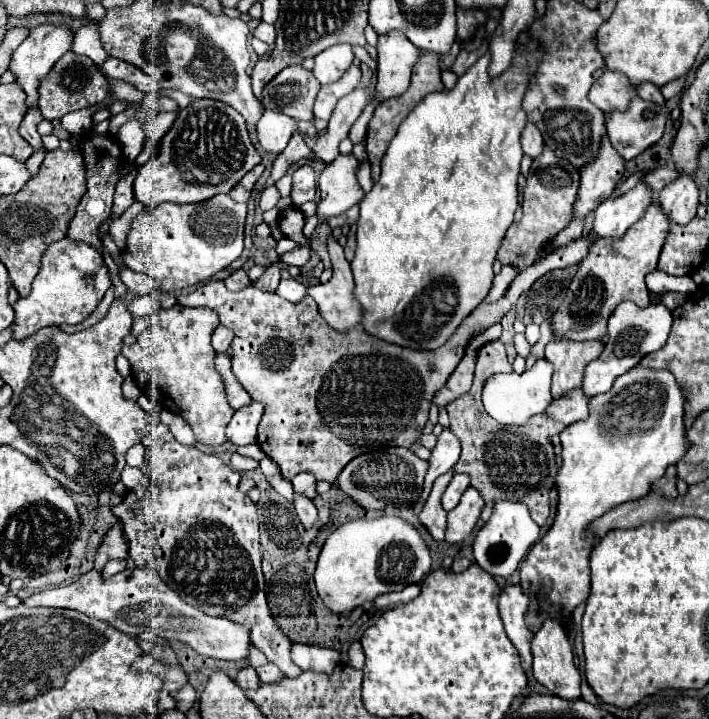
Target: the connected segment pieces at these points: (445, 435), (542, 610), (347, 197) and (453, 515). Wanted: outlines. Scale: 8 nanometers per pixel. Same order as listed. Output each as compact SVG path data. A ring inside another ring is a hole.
M444 429L438 437L438 443L436 447L432 449L432 455L430 455L430 469L426 473L426 481L424 481L424 489L422 489L422 501L418 501L418 505L414 507L414 513L418 515L430 495L430 489L432 489L432 483L438 475L450 471L456 461L460 457L460 441L458 437L452 433L452 429Z
M632 367L628 373L620 375L612 389L602 393L602 395L596 395L588 401L588 409L590 409L590 415L586 421L578 421L574 425L568 425L562 433L560 433L560 439L562 439L562 467L558 469L558 477L556 477L556 487L558 487L558 509L556 509L556 517L554 517L554 523L552 527L548 529L548 533L544 537L540 537L540 541L536 541L532 545L532 549L528 551L522 567L520 567L520 585L522 585L522 593L526 593L528 597L534 597L530 599L530 609L526 611L526 617L530 617L530 629L534 629L534 633L542 627L542 621L544 619L558 619L560 623L570 623L572 619L572 611L584 603L588 599L590 592L590 569L589 569L589 555L590 547L594 545L594 535L588 533L588 527L594 519L602 517L604 513L608 513L610 509L614 509L616 505L622 505L622 503L628 503L628 501L636 501L636 499L642 499L646 497L652 489L652 483L656 479L660 479L666 471L668 465L674 465L678 463L686 449L688 449L688 443L686 443L686 429L684 429L684 401L682 401L682 391L680 391L680 385L676 383L676 379L670 375L670 371L652 371L652 369L646 369L646 367Z
M350 153L350 155L338 155L320 173L320 177L318 177L318 191L320 191L318 213L324 219L344 213L352 205L360 203L360 199L364 197L364 191L356 179L358 167L360 167L358 159Z
M466 489L460 503L446 517L446 537L450 545L462 543L474 529L482 511L482 497L476 489Z

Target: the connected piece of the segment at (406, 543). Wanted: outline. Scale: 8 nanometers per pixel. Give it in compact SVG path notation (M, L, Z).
M382 515L378 519L356 519L356 521L348 521L342 527L338 527L324 543L320 557L318 557L318 565L316 565L316 573L314 573L314 581L316 581L316 591L318 597L322 599L322 603L336 615L344 615L354 611L356 607L364 605L366 601L374 601L378 595L382 593L392 593L392 591L402 591L406 585L412 583L420 583L432 569L432 555L430 549L426 547L426 543L422 541L422 537L418 535L418 531L392 515Z

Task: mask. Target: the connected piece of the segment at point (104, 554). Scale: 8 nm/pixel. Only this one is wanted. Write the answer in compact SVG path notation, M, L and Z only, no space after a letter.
M114 523L106 531L106 535L104 535L104 539L94 555L94 569L102 571L108 559L128 559L128 543L122 537L120 523Z

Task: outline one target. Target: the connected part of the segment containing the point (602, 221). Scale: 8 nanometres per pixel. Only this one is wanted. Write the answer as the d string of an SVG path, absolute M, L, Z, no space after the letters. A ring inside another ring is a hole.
M640 181L622 197L606 199L596 209L596 221L592 231L598 237L622 237L626 229L632 227L652 203L654 203L652 189Z

